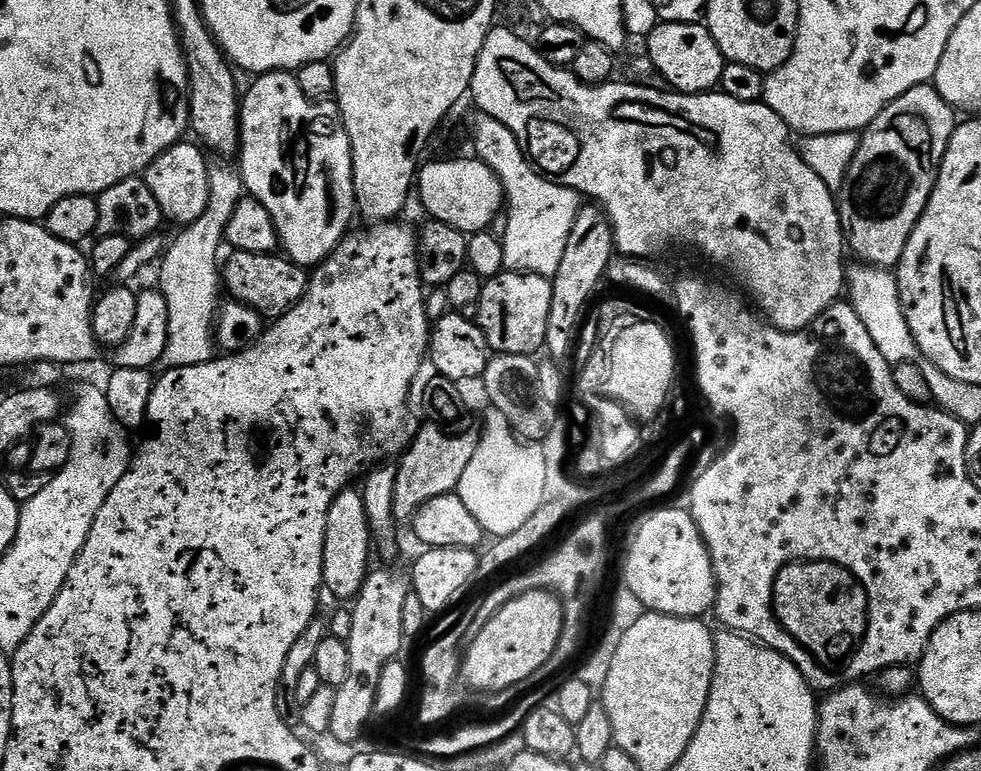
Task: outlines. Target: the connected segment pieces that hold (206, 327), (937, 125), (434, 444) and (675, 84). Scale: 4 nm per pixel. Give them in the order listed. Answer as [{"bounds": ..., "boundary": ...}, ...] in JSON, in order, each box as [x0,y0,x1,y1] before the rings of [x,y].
[{"bounds":[158,166,245,369],"boundary":[[[226,166],[209,167],[208,177],[210,178],[210,197],[206,204],[205,213],[198,221],[185,225],[179,232],[172,244],[165,249],[161,257],[158,269],[160,268],[160,284],[158,291],[166,298],[166,314],[168,315],[168,337],[166,338],[166,350],[162,361],[165,369],[185,368],[186,366],[198,366],[205,364],[207,360],[213,359],[214,352],[214,329],[218,319],[218,303],[216,299],[222,296],[222,268],[218,256],[220,248],[224,246],[224,234],[226,226],[229,225],[230,217],[234,214],[234,208],[243,199],[245,187],[243,177],[239,171]]]},{"bounds":[838,83,958,270],"boundary":[[[926,83],[919,84],[899,96],[893,104],[888,104],[882,114],[878,114],[878,118],[874,118],[874,122],[863,129],[858,154],[854,154],[854,162],[850,162],[850,170],[838,193],[840,225],[844,231],[846,248],[851,255],[852,252],[856,255],[857,261],[885,270],[895,269],[899,264],[906,250],[906,242],[930,202],[940,164],[957,123],[958,116],[951,105],[943,100],[936,87]]]},{"bounds":[394,422,479,522],"boundary":[[[428,422],[425,425],[417,436],[411,437],[406,451],[398,460],[394,514],[397,521],[400,522],[415,516],[416,511],[426,502],[439,496],[455,493],[456,488],[460,485],[462,473],[466,471],[466,465],[470,462],[470,458],[474,458],[474,450],[478,450],[479,431],[460,430],[453,434],[435,422]]]},{"bounds":[646,22,726,94],"boundary":[[[662,22],[646,37],[646,44],[648,44],[647,57],[661,72],[669,89],[699,94],[711,92],[719,85],[726,61],[718,50],[718,42],[714,42],[707,23],[683,24],[682,22],[674,22],[666,24]]]}]

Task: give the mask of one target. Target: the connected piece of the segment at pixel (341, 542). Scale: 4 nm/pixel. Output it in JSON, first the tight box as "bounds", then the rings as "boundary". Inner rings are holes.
{"bounds":[323,490,374,602],"boundary":[[[345,490],[339,492],[334,498],[334,502],[328,511],[326,518],[326,542],[324,543],[324,582],[323,587],[328,588],[328,592],[332,596],[337,596],[340,602],[355,601],[356,595],[362,590],[364,580],[367,578],[370,571],[368,565],[368,551],[373,551],[374,541],[372,538],[372,531],[368,525],[366,518],[366,506],[364,505],[363,495],[356,490]]]}

